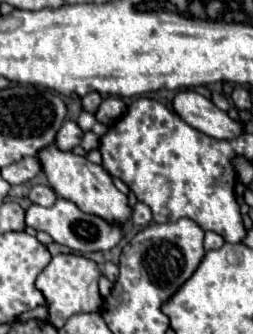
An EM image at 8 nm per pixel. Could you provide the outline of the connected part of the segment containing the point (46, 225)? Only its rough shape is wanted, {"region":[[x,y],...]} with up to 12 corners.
{"region":[[58,198],[26,224],[80,254],[110,250],[122,228]]}

